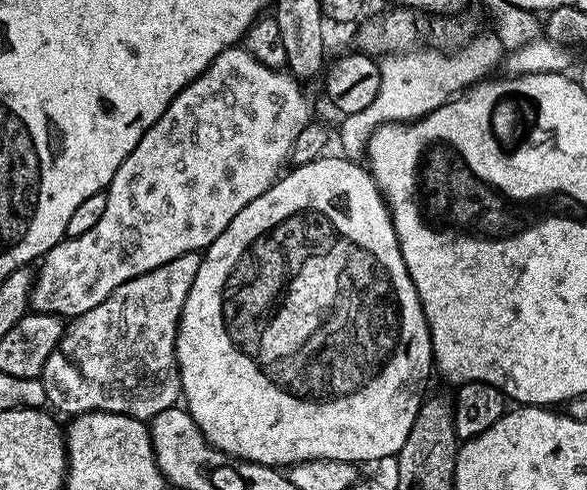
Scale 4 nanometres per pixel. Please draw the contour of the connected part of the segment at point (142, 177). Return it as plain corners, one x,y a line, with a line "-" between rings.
241,45
228,47
226,51
219,53
219,57
215,57
215,61
211,61
211,65
207,65
205,72
199,77
195,77
195,81
191,81
173,98
171,105
167,105
163,117
159,117
159,121
155,121
155,125
151,125
151,129
147,129
147,133
143,133
139,145
135,145
135,149
131,149
127,161
123,161
123,165
119,165
115,177
109,182
107,209
103,209
103,217
99,217
99,222
93,228
87,229
87,233
83,233
83,237
62,239
40,260
35,271
33,292
29,294
30,308
43,315
60,315
62,317
82,315
87,313
87,309
95,309
95,305
99,305
99,301
106,299
119,285
123,285
151,269
159,269
159,265
167,265
167,261
175,261
175,257
179,257
183,253
192,251
201,253
206,247
212,245
215,237
219,237
219,233
223,233
223,229
227,229
227,225
231,225
234,217
248,203
255,201
255,197
262,195
271,184
277,182
286,166
286,164
284,165
285,159
287,163
292,156
293,146
299,133
311,121
309,99
305,96
304,89
292,77
293,75
288,70
263,65

